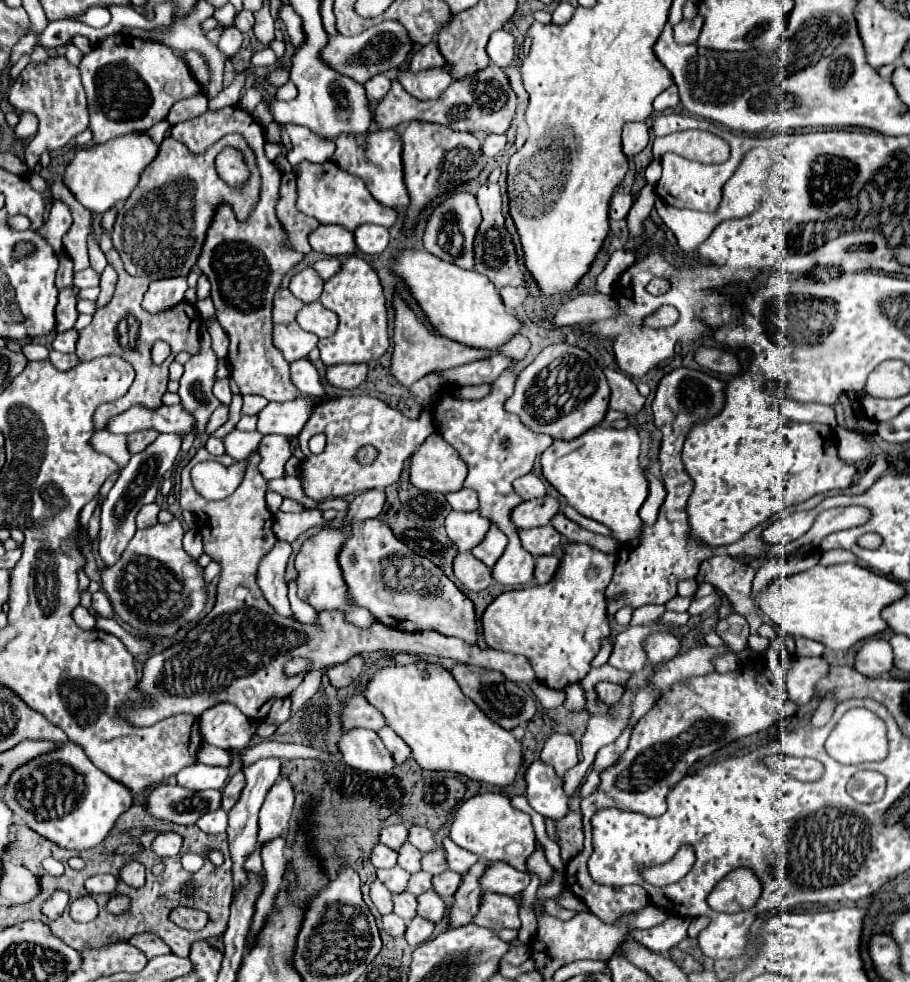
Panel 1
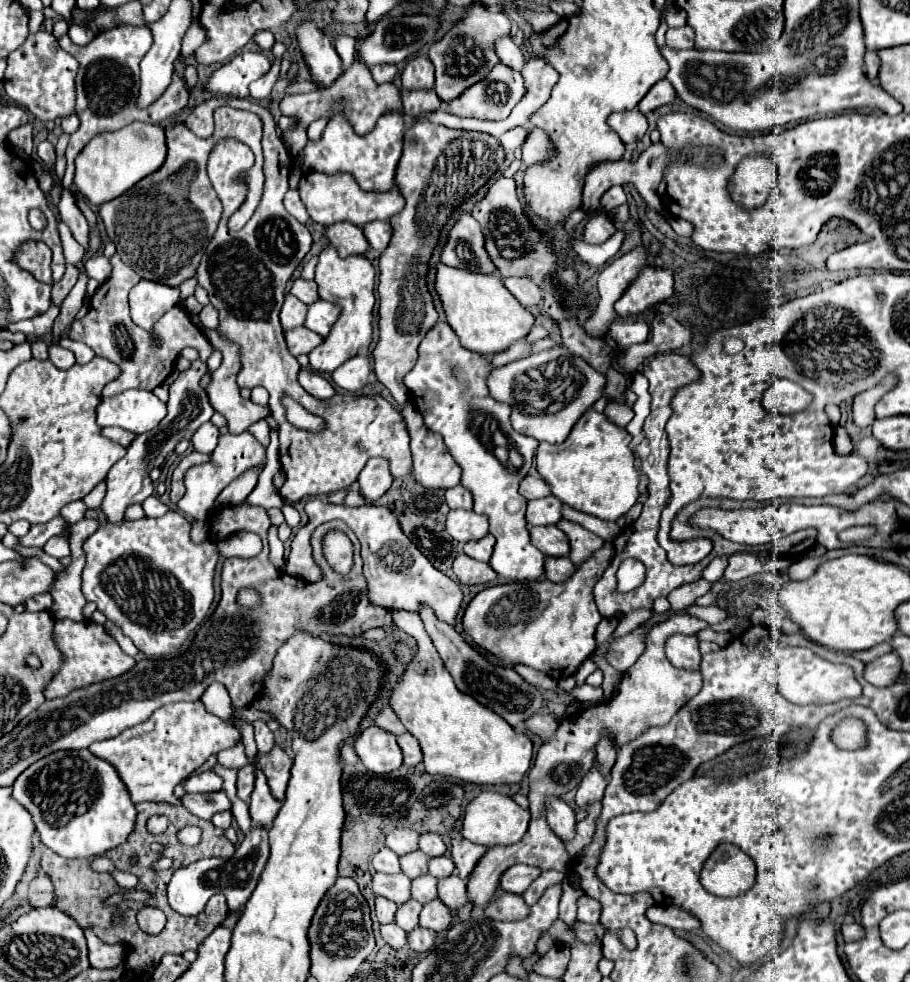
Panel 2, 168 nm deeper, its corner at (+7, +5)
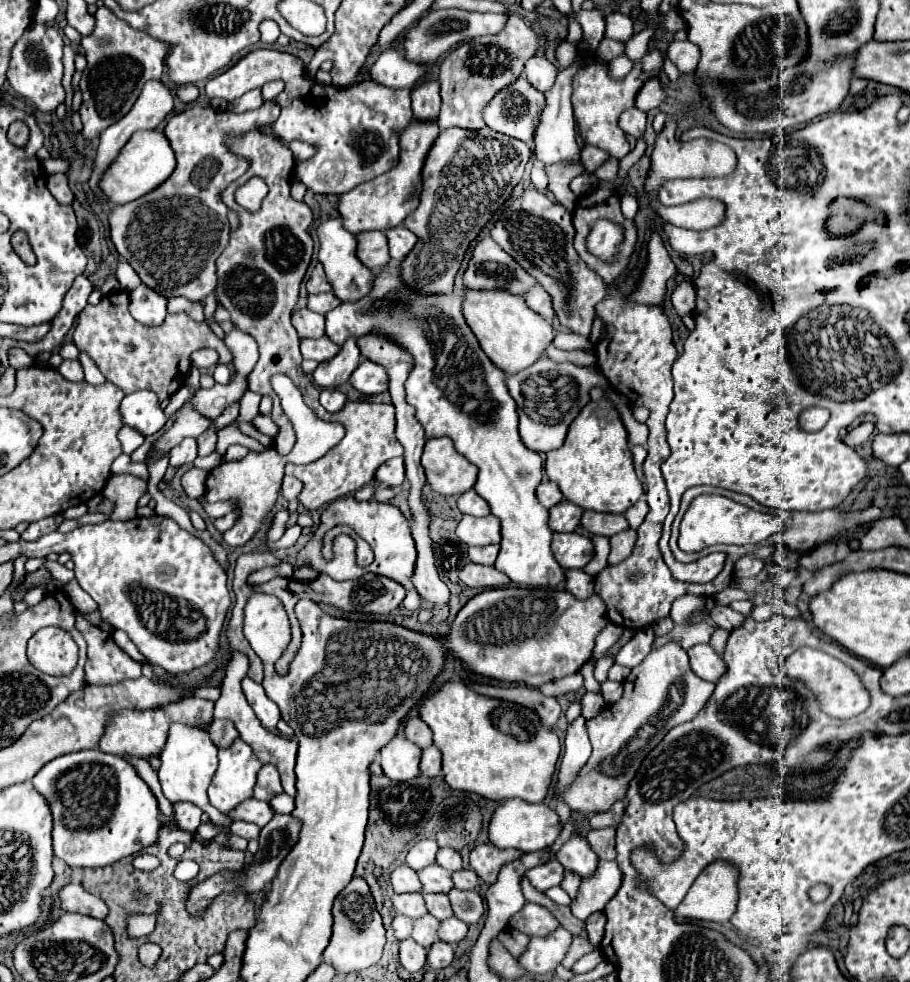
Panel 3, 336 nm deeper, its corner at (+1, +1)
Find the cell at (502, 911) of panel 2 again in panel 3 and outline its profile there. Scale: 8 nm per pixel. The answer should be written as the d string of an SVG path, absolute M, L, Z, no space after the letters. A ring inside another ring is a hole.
M526 902L524 908L518 914L514 914L508 924L528 936L548 936L560 926L560 922L548 908L532 902Z

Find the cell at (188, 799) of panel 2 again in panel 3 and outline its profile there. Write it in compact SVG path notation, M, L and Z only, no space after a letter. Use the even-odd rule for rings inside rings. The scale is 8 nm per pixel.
M246 800L244 804L240 804L232 814L230 818L232 820L246 820L246 822L254 822L258 824L260 828L266 826L270 820L272 820L272 814L276 814L272 810L272 806L268 802L262 802L262 800Z

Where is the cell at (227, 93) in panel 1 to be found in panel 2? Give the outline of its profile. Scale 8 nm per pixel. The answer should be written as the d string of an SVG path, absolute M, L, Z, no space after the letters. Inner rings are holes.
M258 32L258 34L254 36L254 42L260 46L260 50L268 52L275 44L275 38L270 32Z

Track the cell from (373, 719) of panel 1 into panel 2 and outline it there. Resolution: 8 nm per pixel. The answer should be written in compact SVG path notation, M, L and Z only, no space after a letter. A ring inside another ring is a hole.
M382 706L382 708L378 710L378 714L376 714L376 718L374 718L374 724L380 726L382 730L386 730L386 732L392 732L392 734L404 734L404 732L406 732L406 730L402 728L402 724L398 722L398 718L396 718L396 714L392 712L390 706Z

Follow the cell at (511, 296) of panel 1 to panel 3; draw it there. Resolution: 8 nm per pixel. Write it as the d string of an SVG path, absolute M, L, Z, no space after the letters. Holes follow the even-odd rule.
M534 286L526 292L526 304L538 312L540 316L544 316L546 320L552 320L556 314L554 314L554 308L552 308L552 298L548 296L548 292L542 288L542 286Z

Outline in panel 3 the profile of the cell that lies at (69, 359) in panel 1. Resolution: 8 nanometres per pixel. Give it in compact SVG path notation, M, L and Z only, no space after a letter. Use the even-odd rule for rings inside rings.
M64 360L62 366L58 368L58 372L60 372L66 380L84 382L84 370L82 370L82 366L80 366L78 360Z

